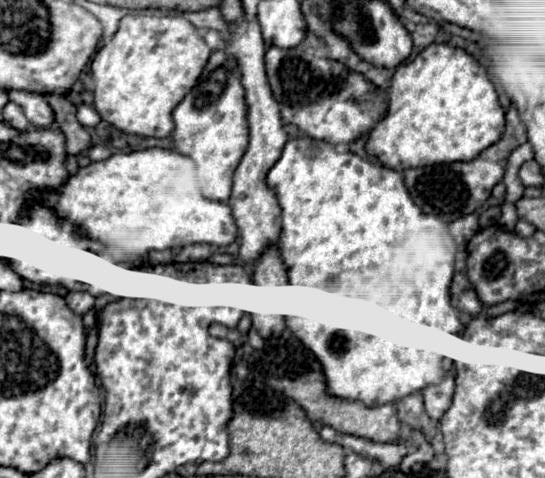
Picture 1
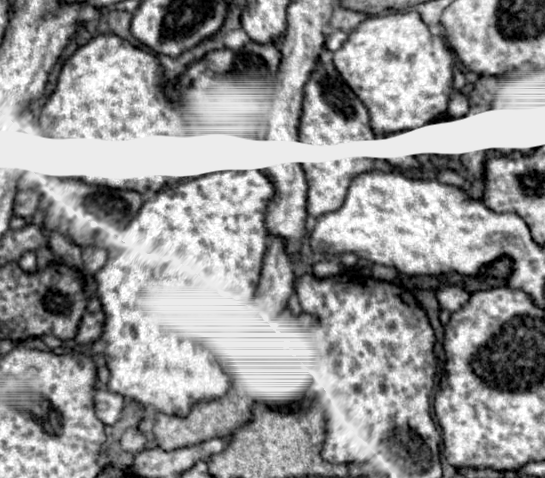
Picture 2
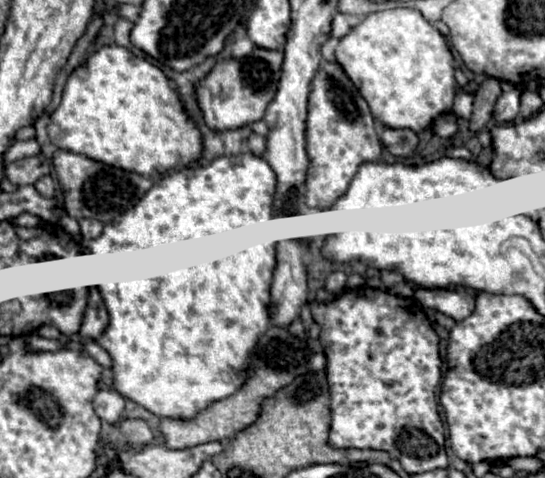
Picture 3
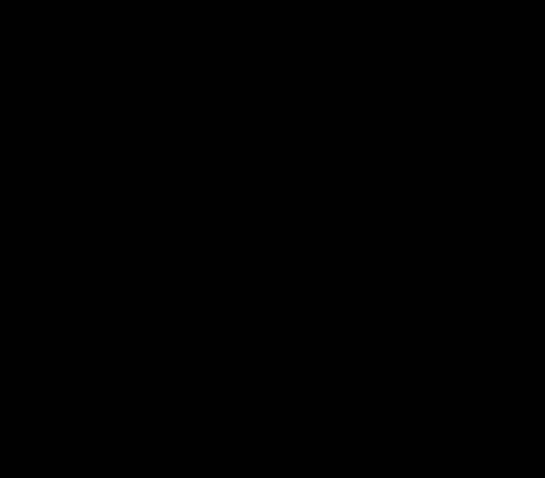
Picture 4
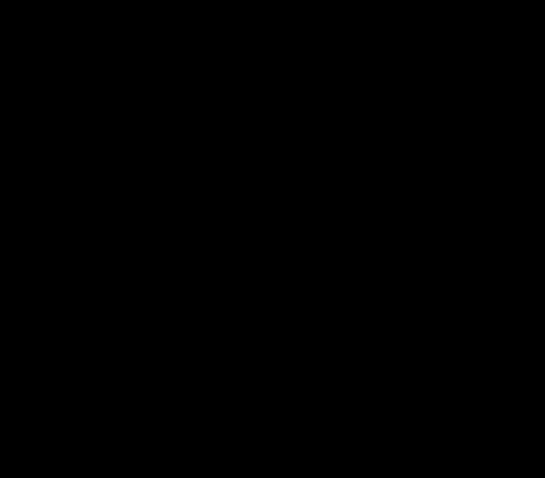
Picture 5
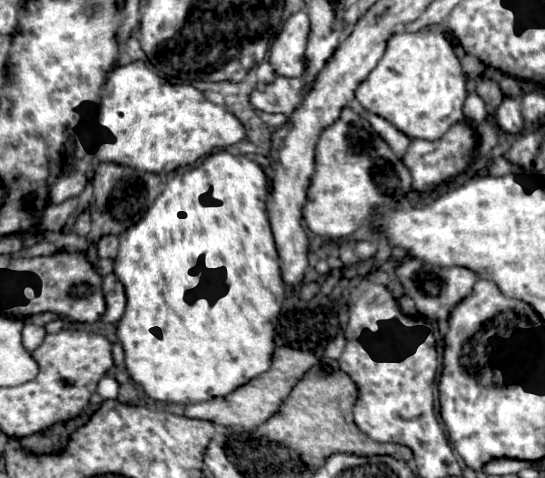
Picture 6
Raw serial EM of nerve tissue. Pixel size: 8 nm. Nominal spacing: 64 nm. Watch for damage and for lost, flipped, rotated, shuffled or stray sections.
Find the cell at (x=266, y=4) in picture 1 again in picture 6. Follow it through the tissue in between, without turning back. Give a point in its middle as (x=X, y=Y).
(x=288, y=57)

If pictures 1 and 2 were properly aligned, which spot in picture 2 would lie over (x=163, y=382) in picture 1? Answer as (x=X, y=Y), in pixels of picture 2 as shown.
(x=373, y=378)

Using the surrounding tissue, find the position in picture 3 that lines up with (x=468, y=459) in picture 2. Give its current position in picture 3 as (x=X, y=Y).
(x=473, y=448)

